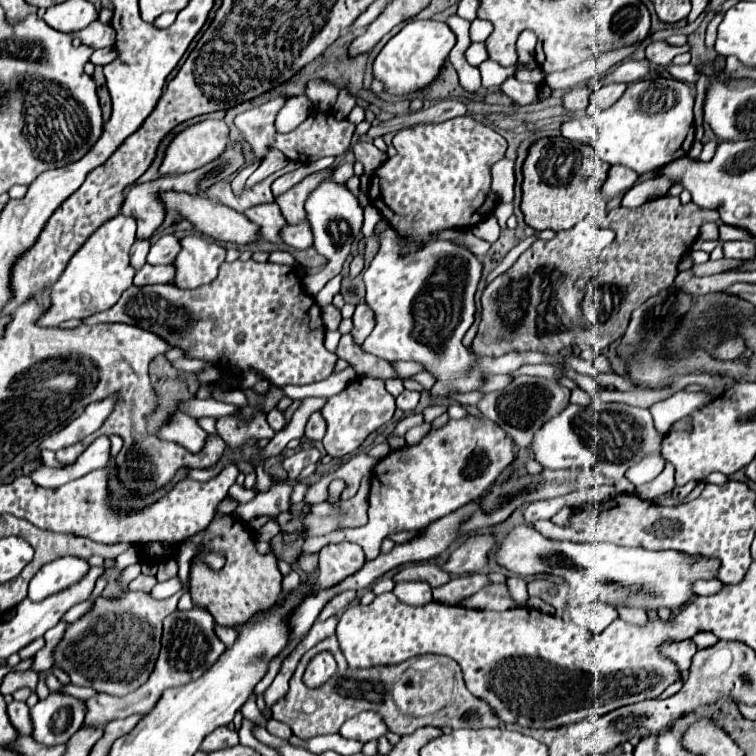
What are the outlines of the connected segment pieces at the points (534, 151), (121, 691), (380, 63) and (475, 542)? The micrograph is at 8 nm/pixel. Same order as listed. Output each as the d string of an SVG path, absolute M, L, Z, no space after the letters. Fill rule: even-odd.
M563 136L541 138L531 146L523 164L523 200L521 210L525 224L533 230L569 230L583 220L607 180L609 164L601 162L591 146L565 140Z
M125 590L119 598L95 598L93 608L65 628L63 638L55 648L55 668L69 674L71 684L91 686L97 692L125 696L137 690L153 672L161 624L167 612L173 612L173 598L155 600L147 592Z
M411 20L381 48L381 52L373 60L373 78L383 82L385 92L393 96L409 96L421 92L439 78L439 72L447 64L447 56L453 46L455 34L445 22Z
M475 534L475 536L467 538L467 542L463 542L451 554L451 558L441 566L441 570L445 570L447 574L453 574L453 576L465 576L465 574L479 572L485 568L487 552L493 546L495 546L495 540L491 536Z

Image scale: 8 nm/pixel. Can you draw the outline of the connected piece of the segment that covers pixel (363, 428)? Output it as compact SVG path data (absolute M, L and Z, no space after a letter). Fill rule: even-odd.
M357 378L353 380L343 392L337 396L327 398L327 404L321 410L321 416L325 418L327 432L323 436L325 452L333 458L351 454L357 450L363 440L375 432L379 426L389 422L395 412L395 398L385 390L385 382L377 378Z

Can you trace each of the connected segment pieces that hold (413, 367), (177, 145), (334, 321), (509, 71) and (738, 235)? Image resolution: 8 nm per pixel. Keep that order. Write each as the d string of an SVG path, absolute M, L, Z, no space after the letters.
M410 361L393 362L393 367L395 368L395 371L399 377L402 379L409 378L419 372L425 371L425 369L420 364Z
M203 120L173 138L169 144L163 164L159 168L161 176L185 174L211 162L225 150L229 142L229 128L223 120Z
M333 304L323 308L323 322L325 322L327 330L337 330L337 326L341 322L341 312Z
M487 60L487 62L483 62L483 64L479 66L481 86L483 86L483 88L499 88L507 78L515 76L517 70L519 70L519 66L509 66L509 68L505 68L505 66L497 64L497 62Z
M719 223L719 239L720 240L745 240L754 239L749 232L742 228L729 226L723 223Z

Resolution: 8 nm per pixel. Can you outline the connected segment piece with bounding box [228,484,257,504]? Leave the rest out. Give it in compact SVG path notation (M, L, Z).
M233 484L228 491L228 495L231 496L231 498L235 498L239 504L249 502L255 494L257 494L255 490L245 490L245 488L243 488L243 486L239 486L239 484Z

